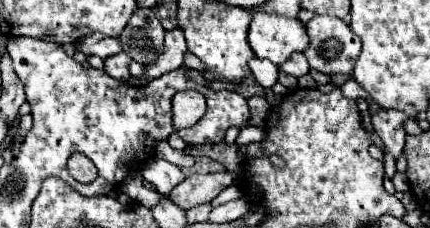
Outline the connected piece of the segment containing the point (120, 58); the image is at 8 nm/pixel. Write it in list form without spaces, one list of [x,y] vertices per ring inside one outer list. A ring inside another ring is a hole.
[[[125,52],[115,54],[115,56],[111,56],[111,58],[107,58],[107,60],[105,60],[105,68],[103,68],[103,70],[105,70],[111,78],[121,80],[121,82],[127,82],[127,80],[131,78],[129,68],[127,68],[129,60],[131,60],[131,58],[129,58]]]

